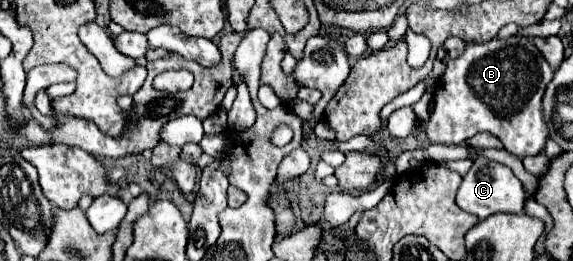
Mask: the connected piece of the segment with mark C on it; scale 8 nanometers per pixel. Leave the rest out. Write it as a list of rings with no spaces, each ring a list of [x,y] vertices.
[[[476,158],[470,172],[464,176],[458,194],[456,194],[456,204],[480,220],[498,214],[498,212],[508,212],[508,214],[520,214],[524,210],[524,190],[520,180],[514,176],[514,172],[488,158]]]

